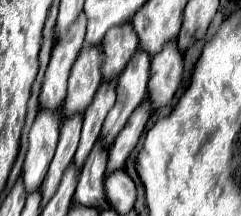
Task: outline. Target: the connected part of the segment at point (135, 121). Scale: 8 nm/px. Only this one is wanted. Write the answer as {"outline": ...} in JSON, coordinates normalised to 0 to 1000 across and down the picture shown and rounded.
{"outline":[[[614,454],[548,519],[539,556],[523,565],[515,602],[498,611],[498,630],[481,630],[473,648],[473,685],[456,694],[456,731],[448,731],[448,806],[473,796],[473,787],[498,787],[515,778],[539,704],[556,694],[556,676],[573,667],[581,648],[581,620],[598,611],[606,593],[606,565],[622,556],[631,537],[631,481],[614,472]]]}

